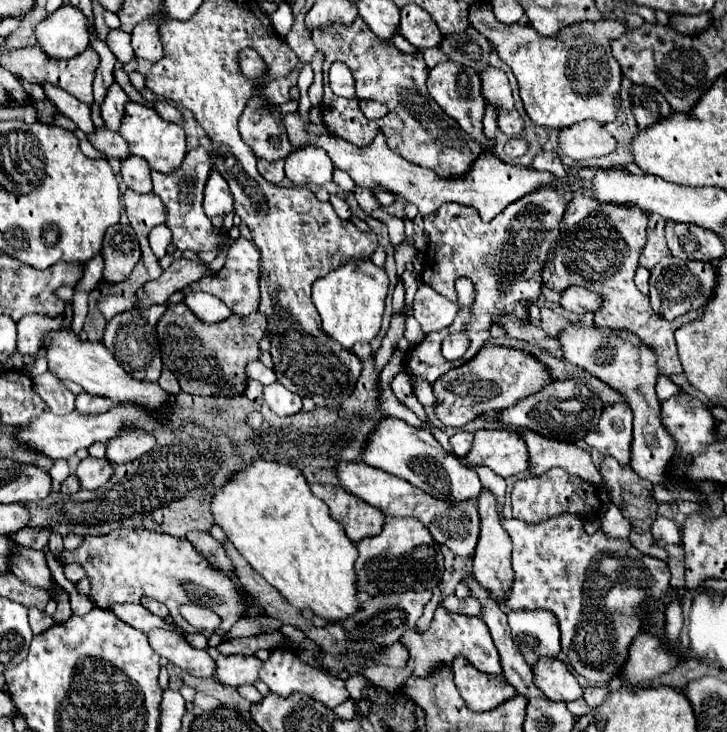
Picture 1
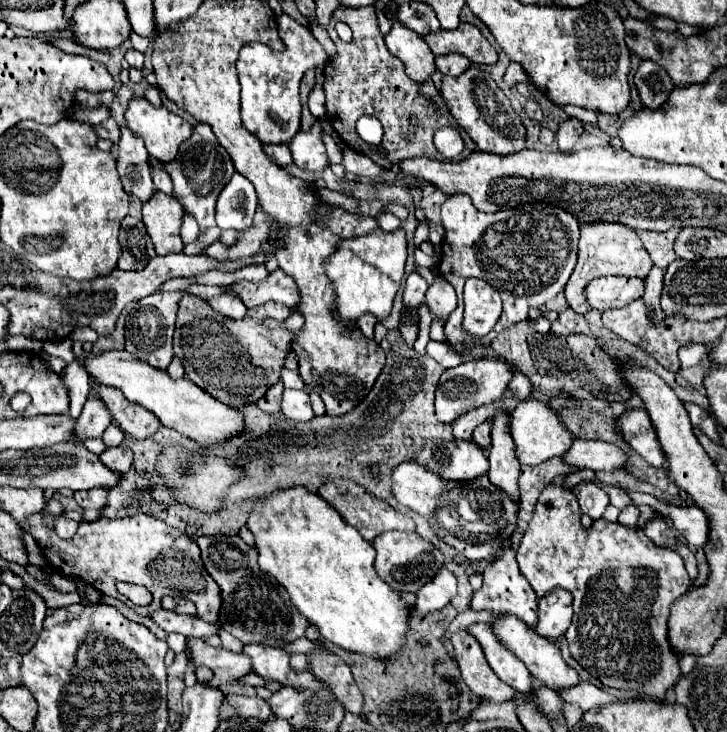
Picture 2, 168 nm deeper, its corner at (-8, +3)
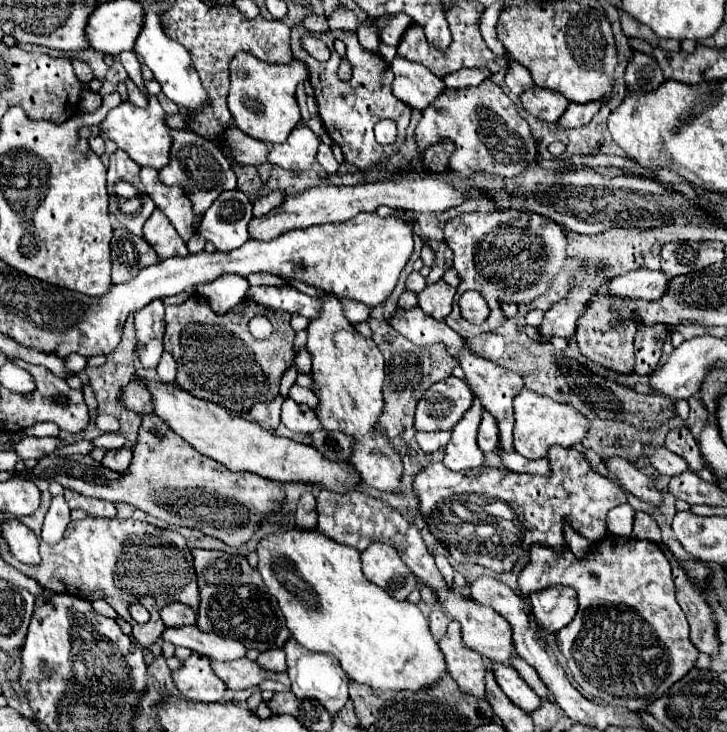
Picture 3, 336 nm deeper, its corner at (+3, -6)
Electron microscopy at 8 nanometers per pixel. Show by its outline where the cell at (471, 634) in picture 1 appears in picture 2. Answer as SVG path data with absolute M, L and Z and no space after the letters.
M478 622L478 624L472 624L468 630L482 644L488 664L492 666L492 670L502 682L506 682L508 686L512 686L516 692L522 692L522 694L534 692L534 678L528 674L528 668L524 668L524 664L516 660L516 656L512 656L512 652L508 652L492 636L488 624Z

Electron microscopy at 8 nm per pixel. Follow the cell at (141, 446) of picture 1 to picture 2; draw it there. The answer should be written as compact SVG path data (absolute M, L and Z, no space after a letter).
M100 386L98 394L102 396L106 408L112 412L114 422L132 438L140 438L140 440L150 438L162 426L152 412L140 408L140 404L132 404L130 400L126 400L120 388Z

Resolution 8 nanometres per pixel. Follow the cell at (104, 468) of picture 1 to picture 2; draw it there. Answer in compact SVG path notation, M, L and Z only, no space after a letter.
M124 444L114 446L114 448L106 448L100 454L100 460L114 472L128 472L128 468L132 466L132 450Z

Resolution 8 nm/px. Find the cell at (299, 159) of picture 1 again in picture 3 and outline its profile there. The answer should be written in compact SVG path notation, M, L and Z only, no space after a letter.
M297 127L291 131L285 143L277 143L271 147L269 161L289 171L307 171L315 163L319 137L313 135L307 127Z

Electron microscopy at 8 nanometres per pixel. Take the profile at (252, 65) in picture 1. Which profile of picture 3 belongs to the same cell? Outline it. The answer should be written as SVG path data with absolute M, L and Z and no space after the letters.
M237 53L229 66L230 89L229 111L233 115L233 123L245 135L263 141L263 143L281 143L289 137L297 121L301 119L299 107L295 101L297 83L307 81L309 73L305 61L293 57L293 61L283 65L271 65L259 61L249 53Z

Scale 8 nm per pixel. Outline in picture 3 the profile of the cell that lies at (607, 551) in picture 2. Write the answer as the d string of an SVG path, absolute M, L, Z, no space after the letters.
M605 535L599 543L593 543L591 551L581 559L577 559L567 545L563 551L555 551L547 545L533 543L529 551L529 563L521 569L517 583L525 599L543 585L571 585L577 591L579 609L573 621L559 630L555 637L559 651L567 659L573 679L587 695L601 699L603 703L627 707L629 711L641 711L649 705L649 701L661 697L673 683L693 669L697 649L689 641L689 625L675 599L669 561L653 541Z

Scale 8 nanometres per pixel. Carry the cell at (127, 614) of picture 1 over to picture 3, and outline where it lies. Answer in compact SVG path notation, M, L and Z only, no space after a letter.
M183 625L183 627L167 627L161 633L163 641L171 641L173 645L189 647L205 657L217 659L217 661L231 661L245 657L247 649L233 639L219 637L215 633L205 633L197 629L197 625Z

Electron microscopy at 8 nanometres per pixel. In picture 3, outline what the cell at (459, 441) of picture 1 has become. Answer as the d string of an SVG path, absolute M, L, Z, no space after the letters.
M489 413L481 415L477 445L483 453L489 453L489 451L497 449L497 423L493 421L493 417L489 417Z

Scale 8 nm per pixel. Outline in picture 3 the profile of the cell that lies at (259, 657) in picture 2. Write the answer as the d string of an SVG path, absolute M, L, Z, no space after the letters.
M271 649L271 651L265 651L257 657L257 661L263 669L267 671L284 672L287 670L286 654L283 649Z

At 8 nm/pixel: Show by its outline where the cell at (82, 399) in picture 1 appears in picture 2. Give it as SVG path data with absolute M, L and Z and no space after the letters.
M88 398L80 418L76 420L76 436L80 436L82 442L88 438L100 438L110 422L108 408L100 400Z

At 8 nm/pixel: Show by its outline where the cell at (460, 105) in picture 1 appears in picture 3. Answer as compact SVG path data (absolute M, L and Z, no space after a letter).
M485 79L479 87L445 89L423 111L423 117L415 129L419 151L443 137L449 137L455 143L455 153L449 159L449 167L453 169L453 183L465 181L475 171L515 177L521 173L521 169L525 169L525 165L537 159L535 141L531 137L527 121L519 117L513 101L505 95L505 91L489 79Z

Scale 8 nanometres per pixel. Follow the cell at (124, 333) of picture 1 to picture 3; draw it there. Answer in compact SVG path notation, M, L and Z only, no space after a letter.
M151 301L135 313L135 355L145 369L155 369L163 355L163 341L159 327L163 323L163 301Z

